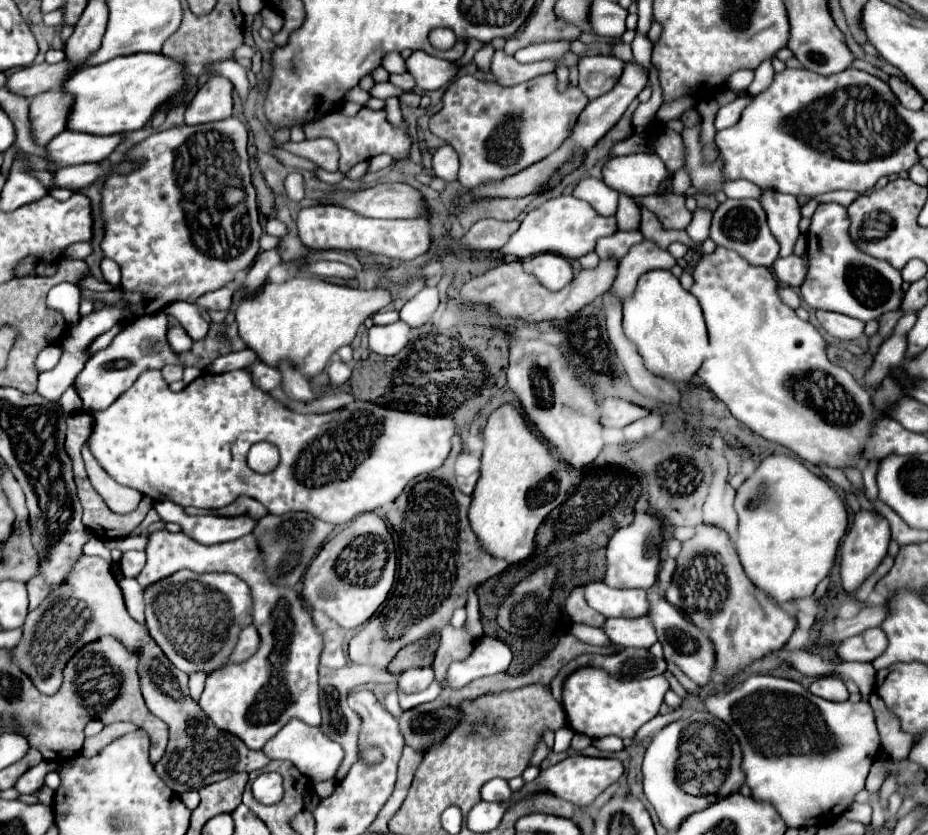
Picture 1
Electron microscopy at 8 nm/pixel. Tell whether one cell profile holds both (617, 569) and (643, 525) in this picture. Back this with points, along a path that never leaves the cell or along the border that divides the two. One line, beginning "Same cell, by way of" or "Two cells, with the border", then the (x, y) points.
Same cell, by way of (627, 547)

